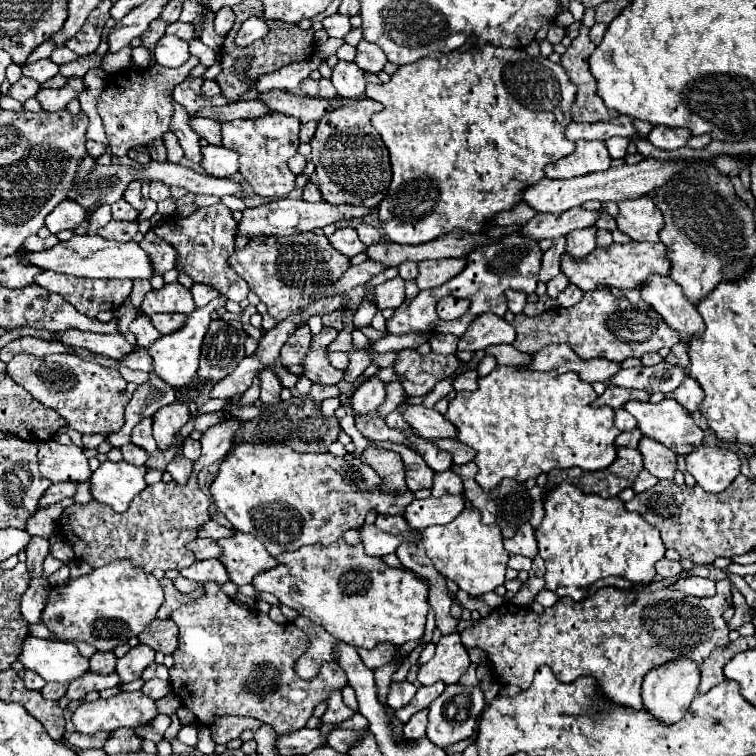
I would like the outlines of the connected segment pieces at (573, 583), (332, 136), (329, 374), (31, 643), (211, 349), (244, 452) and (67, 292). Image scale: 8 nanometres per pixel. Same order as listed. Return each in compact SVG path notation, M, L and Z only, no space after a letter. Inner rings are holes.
M558 484L550 488L544 496L544 520L536 528L538 554L546 562L546 588L556 592L558 596L568 596L572 600L586 598L588 586L606 576L622 576L632 582L650 584L656 576L654 564L664 558L664 544L660 540L660 532L648 524L638 512L628 512L620 498L600 498L594 494L584 494L580 488L572 484Z
M362 98L336 108L318 122L310 146L312 146L312 162L316 164L318 186L326 202L378 206L386 196L388 186L392 182L390 156L380 134L370 124L370 116L380 110L382 104L370 98Z
M322 328L320 334L312 336L308 354L300 362L300 366L304 368L304 376L316 384L336 384L344 376L342 370L332 368L328 362L328 346L334 342L336 336L336 328Z
M34 636L24 640L24 648L18 660L26 670L38 672L46 682L68 684L90 672L88 658L84 658L74 644L40 640Z
M212 320L202 342L198 378L204 382L220 382L244 358L246 332L228 322Z
M236 442L236 448L228 452L228 456L220 462L218 476L210 484L210 492L218 510L230 520L234 530L254 534L272 556L282 552L298 550L308 544L332 544L336 542L348 528L358 528L364 524L366 512L376 508L380 514L404 514L404 508L414 500L412 492L404 496L390 496L378 490L378 474L372 468L366 468L362 460L352 458L350 454L344 458L334 458L330 454L298 454L288 446L260 446L250 442Z
M40 272L34 280L48 292L64 296L88 318L96 318L102 310L116 310L132 292L130 280L82 280L76 276L62 276L58 272Z

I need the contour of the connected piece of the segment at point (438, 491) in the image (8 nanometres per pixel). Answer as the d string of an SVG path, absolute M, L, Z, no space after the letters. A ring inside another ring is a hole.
M446 470L434 476L434 486L432 486L432 496L456 496L462 494L462 480L456 472Z

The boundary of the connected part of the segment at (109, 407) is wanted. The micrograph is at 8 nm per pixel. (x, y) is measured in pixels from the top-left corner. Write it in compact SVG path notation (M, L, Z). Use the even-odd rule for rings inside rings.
M16 354L8 362L8 374L26 388L44 406L56 410L70 428L80 434L112 434L124 424L124 408L130 402L126 380L114 368L82 360L76 354L52 354L36 358L32 354Z

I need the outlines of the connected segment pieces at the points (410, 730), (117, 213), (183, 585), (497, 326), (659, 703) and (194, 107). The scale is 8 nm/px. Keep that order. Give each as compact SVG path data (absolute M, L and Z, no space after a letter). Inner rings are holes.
M420 710L418 714L414 714L410 718L408 724L404 724L404 736L406 738L422 738L426 734L426 724L428 724L428 712L426 710Z
M122 202L122 204L112 204L112 218L114 220L126 220L126 222L134 222L138 218L138 210L134 210L130 204Z
M178 576L173 580L173 584L175 588L183 593L183 594L190 594L192 593L198 586L198 584L192 580L184 578L182 576Z
M486 314L478 316L478 320L474 320L474 324L466 330L466 336L462 336L458 342L458 350L476 352L492 344L512 344L514 338L516 330L512 324L494 314Z
M678 658L678 660L670 660L668 664L656 666L644 676L644 684L642 684L644 708L660 722L674 724L690 708L690 702L698 692L698 684L700 684L700 664L696 664L694 660Z
M186 78L184 82L180 82L174 90L172 90L172 98L182 104L190 116L194 116L194 112L198 112L198 108L204 106L223 106L228 103L222 95L216 95L212 98L202 96L200 86L202 86L202 78Z

